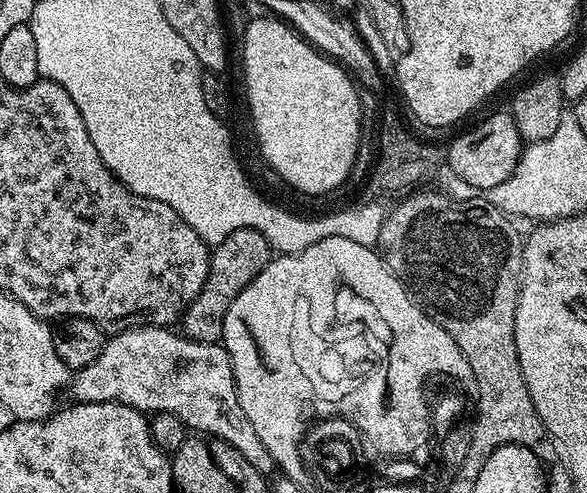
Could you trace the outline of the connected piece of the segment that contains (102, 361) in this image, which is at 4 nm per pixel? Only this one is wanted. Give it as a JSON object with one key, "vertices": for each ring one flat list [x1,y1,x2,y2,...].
{"vertices":[[138,325,121,328,117,337,109,336,94,363,86,363,86,367,71,374,71,400,76,403,117,401,145,415,173,413,171,416,189,430,197,429,200,432,197,434,230,443,230,447,242,451,243,457,258,467,260,473,271,474,272,456,262,439,258,439,250,419,246,419,242,403,238,403,230,355,223,344,195,341,185,337,183,332,172,331,163,325]]}

